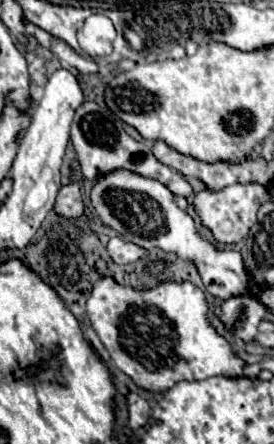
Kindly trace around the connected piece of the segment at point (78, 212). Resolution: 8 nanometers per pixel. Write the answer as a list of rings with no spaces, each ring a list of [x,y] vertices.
[[[71,180],[69,184],[65,184],[59,190],[57,196],[57,204],[55,204],[55,214],[59,214],[61,218],[81,218],[85,214],[85,204],[83,204],[83,194],[81,194],[81,186],[77,180]]]

